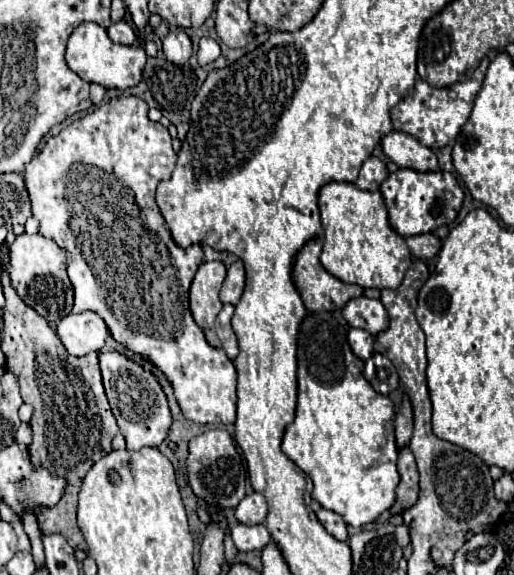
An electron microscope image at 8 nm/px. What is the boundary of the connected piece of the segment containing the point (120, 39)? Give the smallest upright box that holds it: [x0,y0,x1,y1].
[107,20,137,46]

